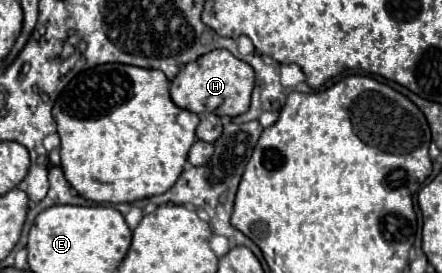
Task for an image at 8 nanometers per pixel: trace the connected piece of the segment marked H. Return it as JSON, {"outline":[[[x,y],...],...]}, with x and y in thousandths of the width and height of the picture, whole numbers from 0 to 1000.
{"outline":[[[482,183],[441,227],[428,227],[396,278],[387,300],[387,359],[405,396],[432,403],[441,418],[482,410],[491,425],[541,425],[563,403],[572,293],[577,264],[559,227],[532,212],[518,183]]]}

